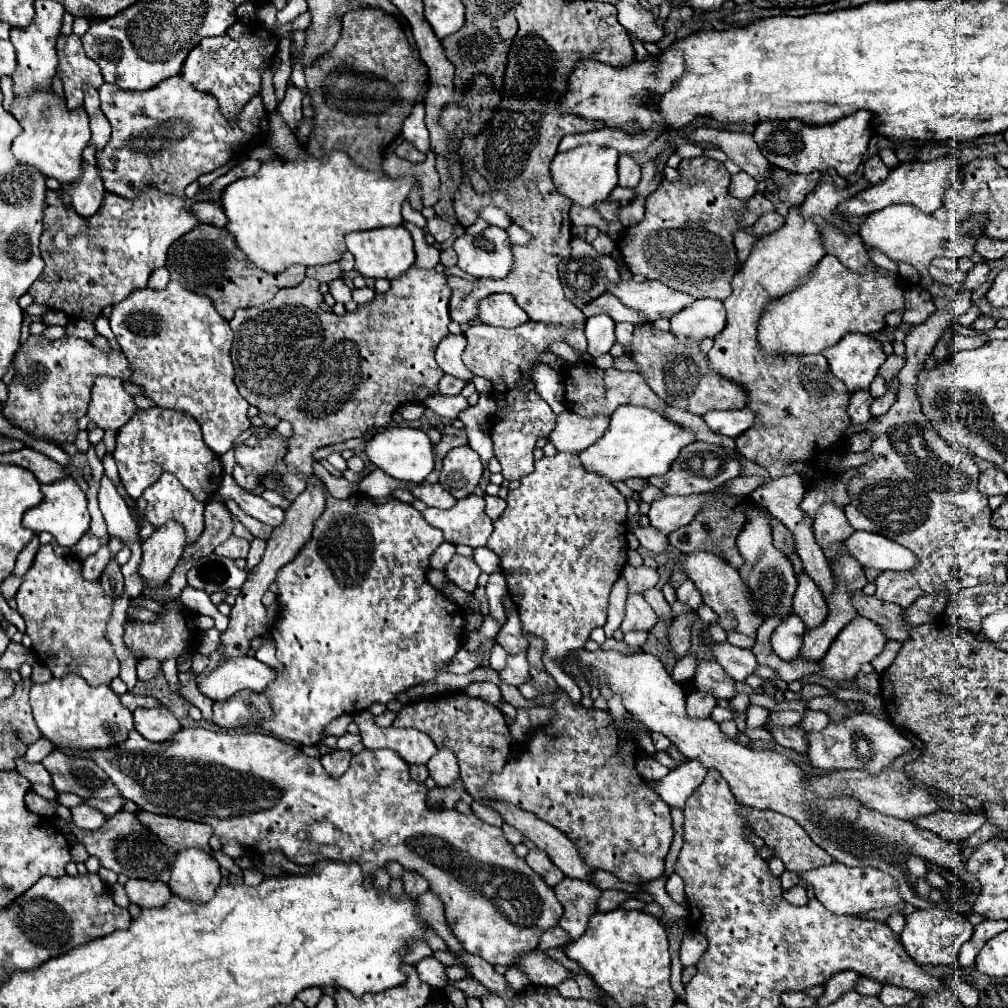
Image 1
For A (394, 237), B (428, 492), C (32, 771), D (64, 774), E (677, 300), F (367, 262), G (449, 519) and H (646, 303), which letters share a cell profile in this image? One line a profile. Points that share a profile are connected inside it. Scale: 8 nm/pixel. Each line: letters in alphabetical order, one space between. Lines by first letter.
A F
B
C
D
E H
G

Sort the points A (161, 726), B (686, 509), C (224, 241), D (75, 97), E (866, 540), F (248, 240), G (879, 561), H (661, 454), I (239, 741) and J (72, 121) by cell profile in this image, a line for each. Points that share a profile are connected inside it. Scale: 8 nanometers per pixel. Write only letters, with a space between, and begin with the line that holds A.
A
B
C
D
E G
F
H
I
J

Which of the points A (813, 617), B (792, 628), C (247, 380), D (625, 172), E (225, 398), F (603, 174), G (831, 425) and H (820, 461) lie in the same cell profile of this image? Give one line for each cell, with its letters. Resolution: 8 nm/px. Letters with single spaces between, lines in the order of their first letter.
A
B
C
D
E
F
G H

